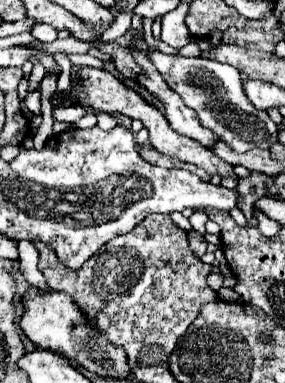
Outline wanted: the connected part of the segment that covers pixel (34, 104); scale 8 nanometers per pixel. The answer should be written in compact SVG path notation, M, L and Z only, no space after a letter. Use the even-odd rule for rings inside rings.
M37 88L34 91L28 91L27 96L25 99L25 103L28 107L28 109L33 112L34 114L40 114L40 97L41 97L41 91L40 88Z

